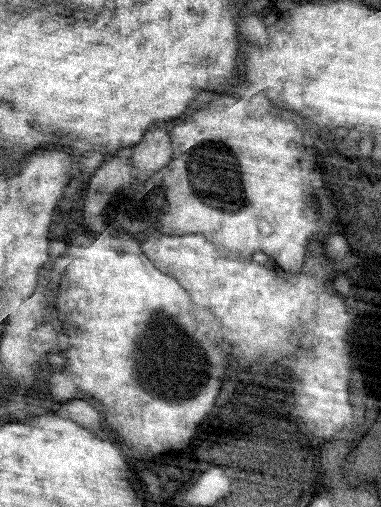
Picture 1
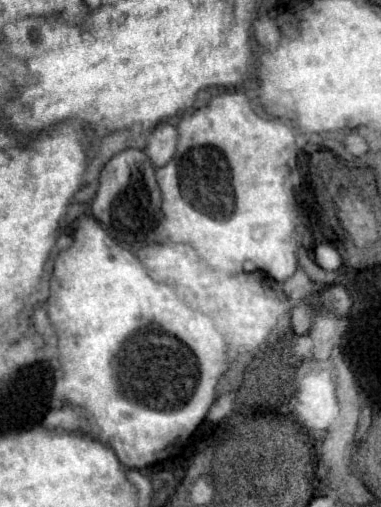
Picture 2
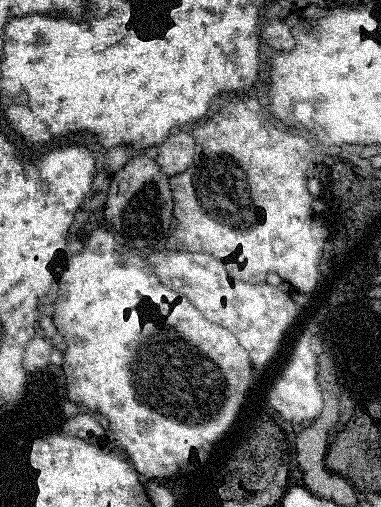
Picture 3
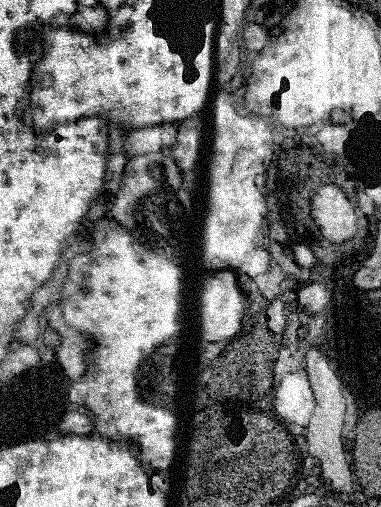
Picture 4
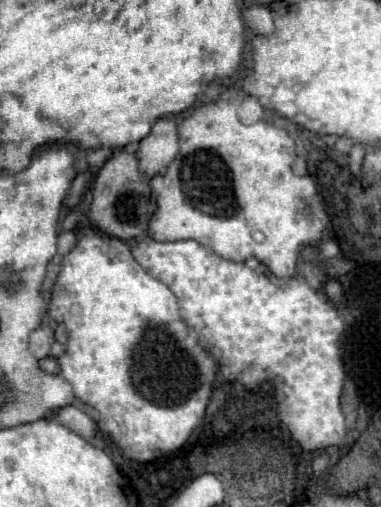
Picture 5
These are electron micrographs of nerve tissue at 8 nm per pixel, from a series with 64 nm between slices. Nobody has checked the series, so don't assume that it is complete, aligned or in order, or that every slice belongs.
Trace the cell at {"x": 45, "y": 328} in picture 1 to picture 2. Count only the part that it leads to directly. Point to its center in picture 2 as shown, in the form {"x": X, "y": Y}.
{"x": 24, "y": 353}

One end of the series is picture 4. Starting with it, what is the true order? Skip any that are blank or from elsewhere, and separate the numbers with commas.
4, 2, 3, 1, 5

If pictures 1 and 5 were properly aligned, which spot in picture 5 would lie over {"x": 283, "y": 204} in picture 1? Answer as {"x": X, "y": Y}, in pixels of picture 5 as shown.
{"x": 275, "y": 211}

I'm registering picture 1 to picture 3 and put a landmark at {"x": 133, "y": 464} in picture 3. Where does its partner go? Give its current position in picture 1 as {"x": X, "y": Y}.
{"x": 122, "y": 446}

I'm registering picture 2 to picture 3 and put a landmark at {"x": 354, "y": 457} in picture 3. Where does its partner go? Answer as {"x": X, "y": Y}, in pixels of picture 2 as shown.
{"x": 370, "y": 466}

